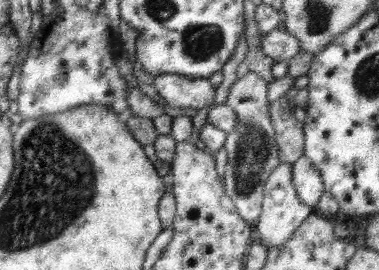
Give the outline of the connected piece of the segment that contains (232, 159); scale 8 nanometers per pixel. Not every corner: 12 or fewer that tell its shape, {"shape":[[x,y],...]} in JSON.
{"shape":[[249,71],[229,88],[227,194],[255,223],[279,167],[267,84]]}

